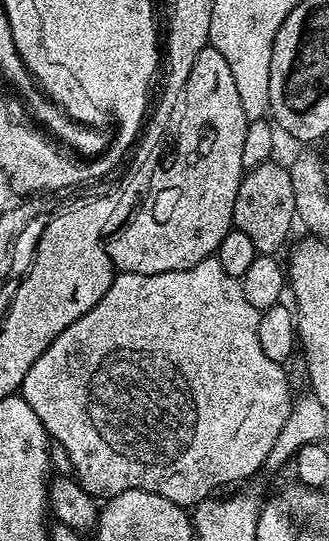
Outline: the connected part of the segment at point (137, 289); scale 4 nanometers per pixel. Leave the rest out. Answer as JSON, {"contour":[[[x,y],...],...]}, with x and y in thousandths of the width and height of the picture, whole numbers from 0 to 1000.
{"contour":[[[647,473],[611,481],[599,488],[587,488],[587,495],[571,499],[541,499],[538,503],[489,503],[486,506],[380,506],[353,505],[337,518],[331,540],[319,540],[319,547],[307,547],[307,555],[283,569],[271,569],[271,577],[258,577],[258,584],[246,584],[246,591],[222,591],[222,599],[210,599],[210,606],[198,606],[198,614],[185,614],[164,628],[161,636],[149,636],[149,643],[137,643],[137,651],[125,651],[125,658],[88,680],[88,688],[76,695],[64,715],[64,734],[88,747],[88,754],[100,754],[100,762],[112,762],[112,776],[125,776],[125,784],[143,795],[146,804],[173,821],[198,828],[207,837],[207,848],[219,852],[225,882],[234,885],[240,898],[292,924],[322,924],[356,917],[368,909],[392,909],[395,906],[438,906],[441,909],[465,909],[477,917],[502,917],[502,924],[526,924],[526,932],[559,939],[590,939],[623,922],[644,919],[657,911],[663,898],[690,898],[699,891],[726,891],[736,884],[763,884],[790,874],[805,858],[805,847],[818,843],[824,826],[842,821],[842,810],[866,789],[869,773],[891,758],[891,734],[884,736],[884,713],[872,708],[872,691],[860,686],[863,678],[845,669],[818,665],[818,658],[805,658],[805,649],[793,645],[793,628],[781,628],[781,599],[787,597],[790,573],[769,569],[769,562],[757,562],[757,555],[745,555],[745,540],[739,538],[739,523],[729,516],[696,510],[696,503],[684,503],[684,495],[672,495],[672,488]]]}

